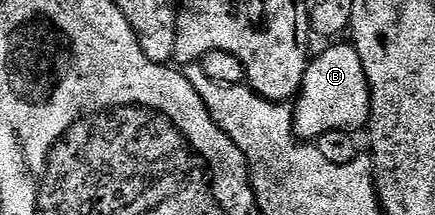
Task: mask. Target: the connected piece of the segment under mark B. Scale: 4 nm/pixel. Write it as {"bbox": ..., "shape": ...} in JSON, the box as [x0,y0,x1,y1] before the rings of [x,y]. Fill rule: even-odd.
{"bbox":[296,42,370,142],"shape":[[[334,42],[331,48],[326,48],[318,57],[311,59],[306,65],[306,73],[302,79],[302,89],[299,90],[296,97],[296,105],[298,104],[298,112],[296,108],[296,132],[303,141],[314,142],[320,134],[328,134],[332,130],[340,130],[341,132],[348,132],[351,130],[359,130],[358,128],[365,129],[370,119],[370,84],[366,81],[364,74],[364,66],[360,62],[360,54],[354,49],[353,43],[346,42],[346,44],[338,44],[342,42]]]}

